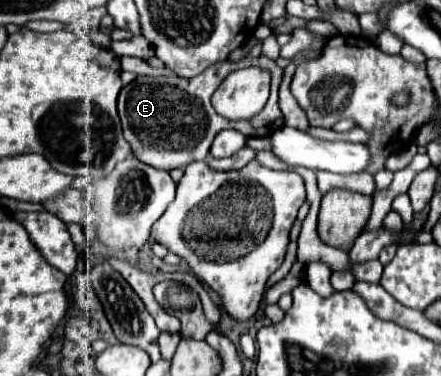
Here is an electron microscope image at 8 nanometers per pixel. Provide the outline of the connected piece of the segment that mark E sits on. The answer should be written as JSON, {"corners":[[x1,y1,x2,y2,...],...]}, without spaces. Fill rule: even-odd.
{"corners":[[266,56,244,58,240,62,222,60,222,62,208,66,202,74,194,78,138,76,134,82,124,86,118,96,118,114,122,120,124,138,128,140,132,154,140,158,140,162,156,166,160,170,174,170,174,168,186,168,194,160,206,160,214,136,224,128,236,128,248,138,270,136,274,130,284,126,284,116,278,108,278,88,280,88,282,76,284,76,284,68,280,68,274,60],[246,66,260,66,260,68,270,70,274,76,274,88,270,92,270,98,264,110,258,116,244,120,244,122,228,122,226,118,220,118,214,112,210,104,210,96,220,86,224,76]]}

